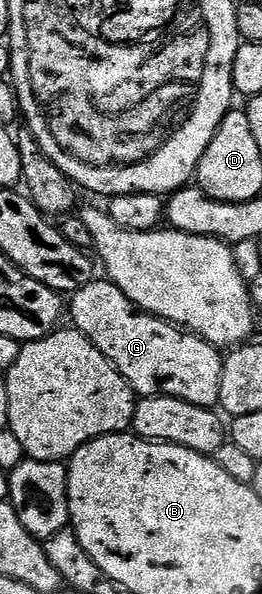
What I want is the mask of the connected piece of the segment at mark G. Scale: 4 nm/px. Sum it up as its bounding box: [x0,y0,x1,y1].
[70,280,224,407]

